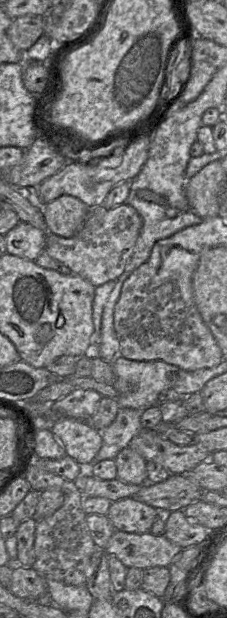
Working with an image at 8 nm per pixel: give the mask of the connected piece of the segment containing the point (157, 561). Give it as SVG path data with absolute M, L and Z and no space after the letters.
M116 530L110 537L105 551L116 556L127 568L147 569L168 567L182 550L166 536L152 533L128 533Z

